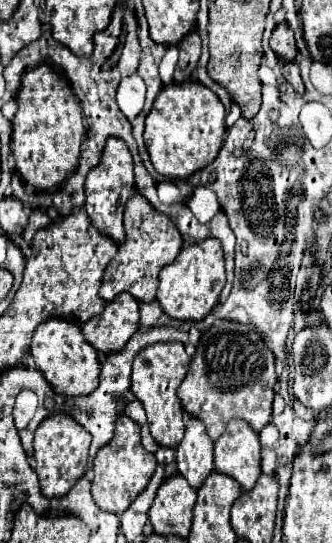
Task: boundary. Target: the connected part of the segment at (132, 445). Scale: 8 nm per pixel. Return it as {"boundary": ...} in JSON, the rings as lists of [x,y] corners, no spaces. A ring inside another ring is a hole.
{"boundary":[[[125,414],[121,418],[117,418],[117,430],[115,430],[113,440],[105,448],[101,448],[101,452],[97,452],[97,456],[93,460],[95,478],[91,484],[91,496],[101,510],[113,512],[117,516],[121,516],[129,508],[129,504],[145,490],[145,486],[149,484],[149,480],[157,468],[155,456],[149,454],[141,446],[139,428],[141,426]]]}

